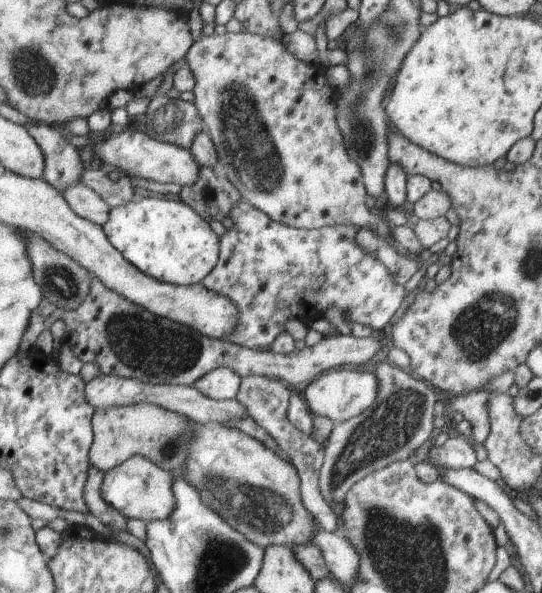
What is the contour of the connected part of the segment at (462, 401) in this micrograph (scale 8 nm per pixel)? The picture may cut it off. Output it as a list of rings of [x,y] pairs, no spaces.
[[[471,391],[459,396],[447,396],[445,394],[444,404],[447,415],[457,411],[463,420],[469,422],[471,432],[467,440],[471,444],[483,444],[488,435],[489,421],[486,411],[487,392]]]

